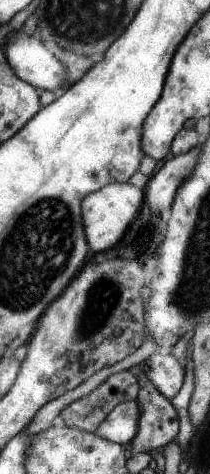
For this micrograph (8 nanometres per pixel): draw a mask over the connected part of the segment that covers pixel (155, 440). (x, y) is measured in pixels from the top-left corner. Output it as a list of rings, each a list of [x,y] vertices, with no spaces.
[[[143,364],[137,366],[138,428],[129,442],[131,454],[147,453],[169,443],[178,432],[178,416],[170,400],[162,396],[144,374]]]

